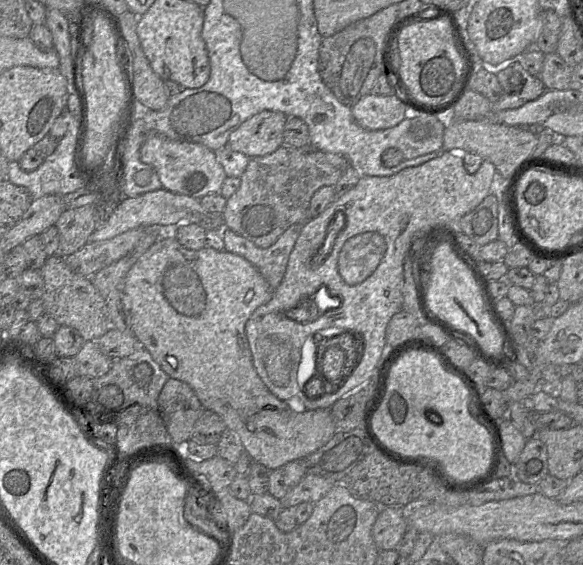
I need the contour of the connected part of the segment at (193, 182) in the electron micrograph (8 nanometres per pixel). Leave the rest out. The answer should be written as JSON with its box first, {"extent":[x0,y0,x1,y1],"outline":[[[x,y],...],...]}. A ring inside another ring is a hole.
{"extent":[140,132,227,200],"outline":[[[157,132],[147,133],[140,148],[140,158],[155,169],[162,188],[198,200],[219,193],[227,177],[215,151],[200,143],[172,140]]]}

